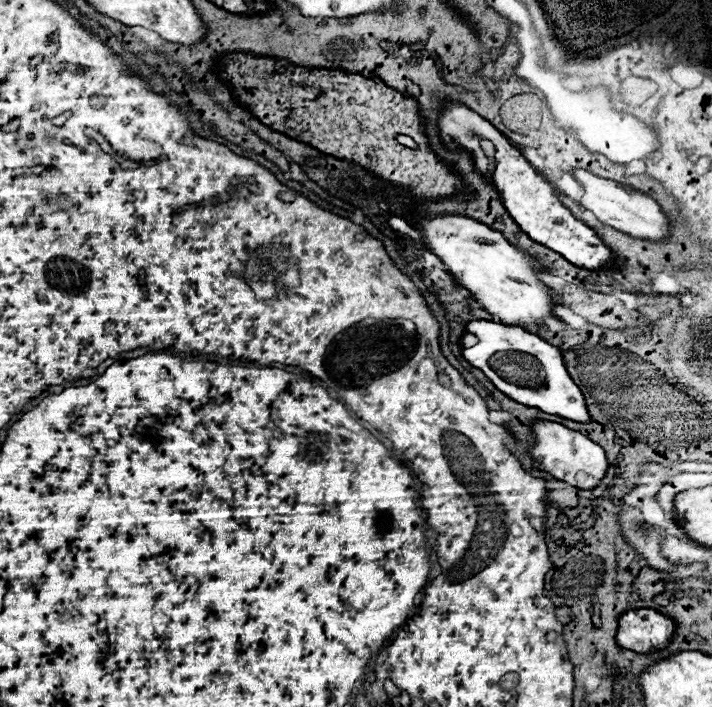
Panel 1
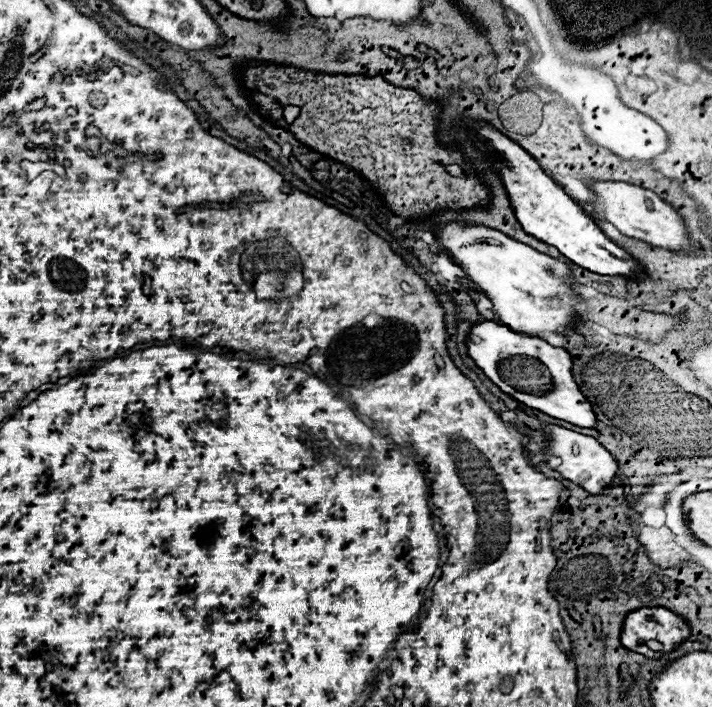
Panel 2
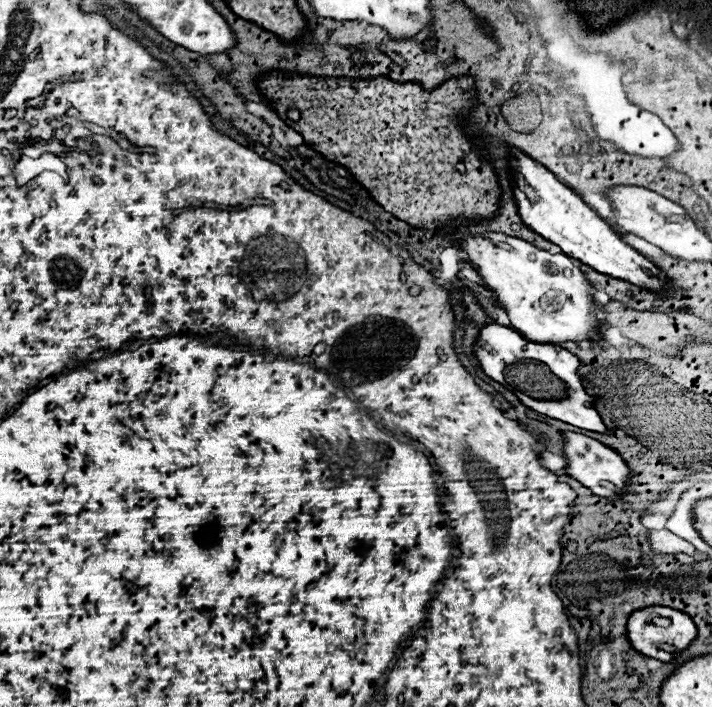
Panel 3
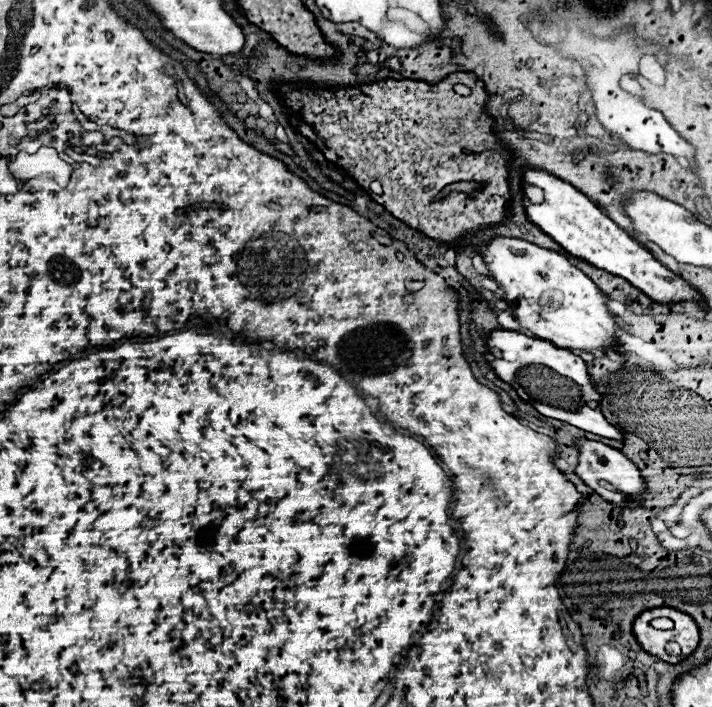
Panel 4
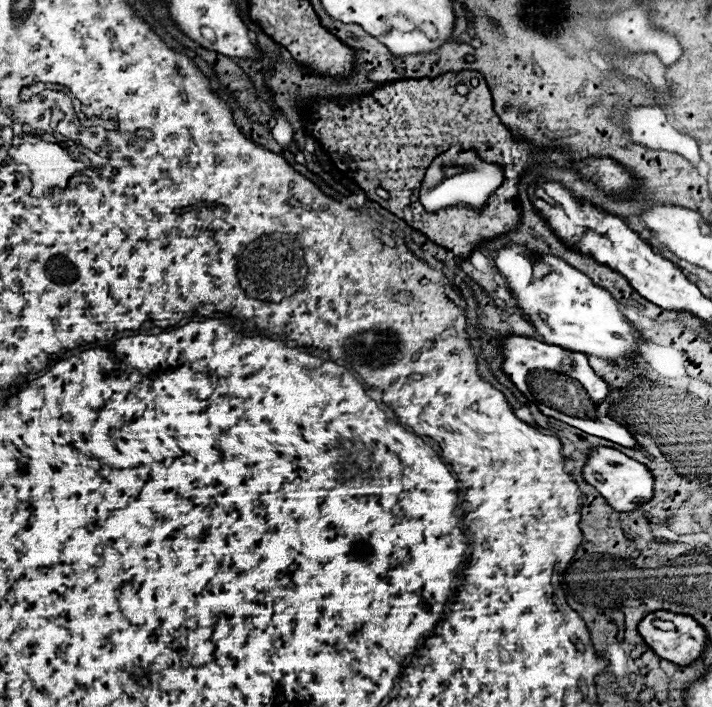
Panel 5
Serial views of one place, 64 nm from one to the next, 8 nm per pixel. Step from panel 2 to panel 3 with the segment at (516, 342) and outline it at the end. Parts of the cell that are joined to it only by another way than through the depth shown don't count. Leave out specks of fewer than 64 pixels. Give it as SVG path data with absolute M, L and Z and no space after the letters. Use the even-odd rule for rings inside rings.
M488 324L480 330L476 356L484 372L492 380L512 388L514 394L528 408L590 432L608 434L608 428L604 426L600 414L594 408L582 404L586 402L586 390L582 386L582 378L578 376L580 360L566 348L544 342L532 342L512 328L500 324Z

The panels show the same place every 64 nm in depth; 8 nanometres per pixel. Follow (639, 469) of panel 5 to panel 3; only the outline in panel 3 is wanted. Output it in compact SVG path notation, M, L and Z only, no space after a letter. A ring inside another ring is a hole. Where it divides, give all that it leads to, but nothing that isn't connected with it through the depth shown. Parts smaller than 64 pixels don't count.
M564 432L564 452L566 452L566 474L576 478L578 482L582 482L586 488L590 488L596 496L602 498L618 498L618 492L610 490L608 486L616 486L618 490L624 490L630 480L632 480L632 472L628 468L628 464L622 460L622 456L618 452L614 452L612 448L604 446L602 442L582 436L582 434L574 434L574 432Z

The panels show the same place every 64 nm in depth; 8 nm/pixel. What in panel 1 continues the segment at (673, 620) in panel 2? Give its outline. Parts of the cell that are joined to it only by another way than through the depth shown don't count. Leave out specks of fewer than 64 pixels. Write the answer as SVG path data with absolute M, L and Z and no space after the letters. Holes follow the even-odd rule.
M640 608L622 614L618 622L616 640L626 650L648 654L666 648L674 638L674 632L676 622L670 616L654 608Z

